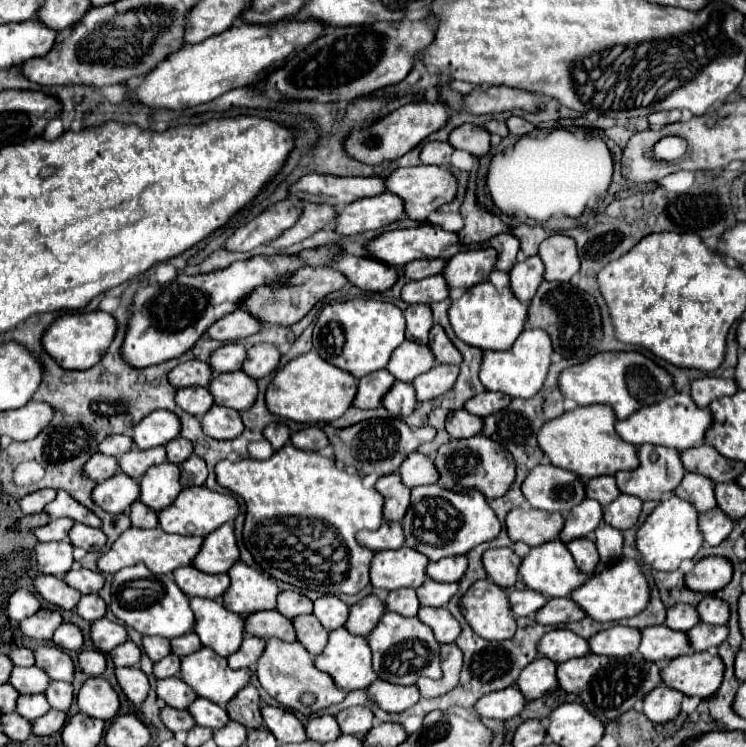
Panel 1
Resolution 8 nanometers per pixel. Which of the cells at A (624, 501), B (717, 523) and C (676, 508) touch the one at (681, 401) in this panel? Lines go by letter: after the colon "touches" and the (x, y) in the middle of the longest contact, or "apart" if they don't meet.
A: apart
B: apart
C: apart

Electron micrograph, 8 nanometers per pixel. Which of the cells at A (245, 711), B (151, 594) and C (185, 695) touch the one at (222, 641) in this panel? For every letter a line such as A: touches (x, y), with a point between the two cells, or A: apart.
A: apart
B: touches (193, 614)
C: apart

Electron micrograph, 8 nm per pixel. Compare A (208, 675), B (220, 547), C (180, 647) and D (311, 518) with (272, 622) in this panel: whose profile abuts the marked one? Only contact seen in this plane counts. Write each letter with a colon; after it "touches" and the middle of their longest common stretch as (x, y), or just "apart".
A: apart
B: apart
C: apart
D: apart

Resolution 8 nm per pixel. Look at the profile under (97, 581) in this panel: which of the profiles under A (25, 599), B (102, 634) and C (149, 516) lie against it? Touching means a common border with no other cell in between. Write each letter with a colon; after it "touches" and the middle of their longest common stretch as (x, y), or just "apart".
A: apart
B: apart
C: apart

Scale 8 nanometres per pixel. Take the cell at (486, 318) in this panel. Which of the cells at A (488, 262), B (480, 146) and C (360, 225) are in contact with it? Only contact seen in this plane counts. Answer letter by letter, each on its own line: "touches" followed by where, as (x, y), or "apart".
A: touches (467, 289)
B: apart
C: apart

